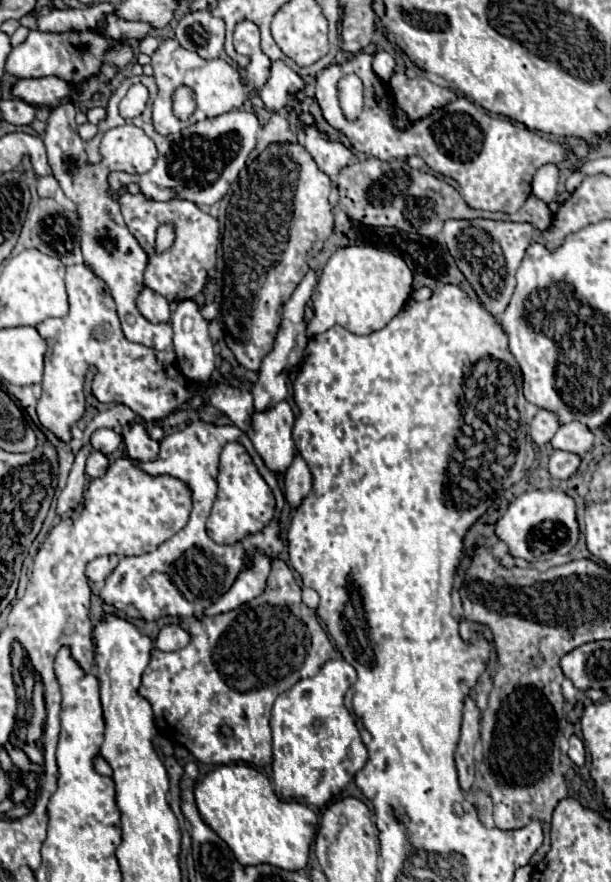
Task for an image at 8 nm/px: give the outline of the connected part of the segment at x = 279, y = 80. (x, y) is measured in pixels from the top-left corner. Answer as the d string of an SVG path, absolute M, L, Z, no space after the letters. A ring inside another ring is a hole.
M272 62L270 78L266 80L264 88L260 90L260 98L264 100L270 112L285 107L290 96L302 90L302 78L294 74L284 62Z

